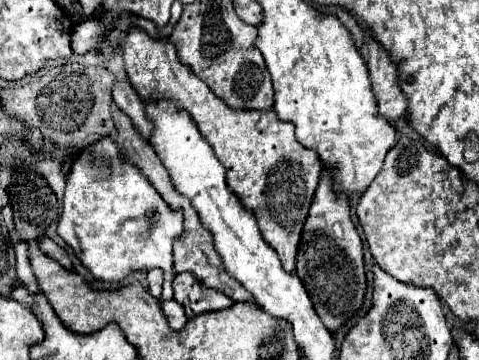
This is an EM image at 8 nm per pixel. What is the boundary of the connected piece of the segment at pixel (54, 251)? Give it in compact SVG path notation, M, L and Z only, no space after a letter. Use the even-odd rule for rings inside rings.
M43 236L43 238L41 238L41 250L43 250L47 256L51 256L53 260L57 260L63 268L67 268L67 270L71 270L71 268L73 268L73 264L71 264L71 260L69 260L67 252L65 252L57 242L53 242L51 238L47 238L47 236Z

